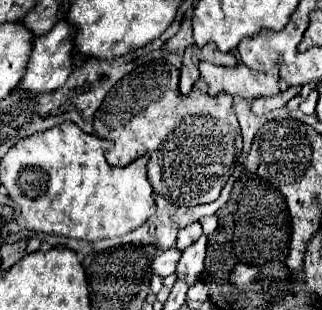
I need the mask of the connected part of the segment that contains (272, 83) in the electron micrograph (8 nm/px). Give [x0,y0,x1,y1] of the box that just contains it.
[199,62,279,100]

